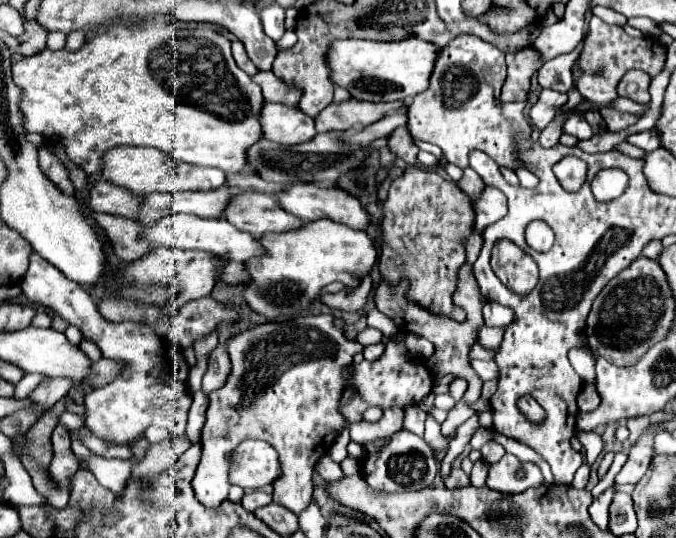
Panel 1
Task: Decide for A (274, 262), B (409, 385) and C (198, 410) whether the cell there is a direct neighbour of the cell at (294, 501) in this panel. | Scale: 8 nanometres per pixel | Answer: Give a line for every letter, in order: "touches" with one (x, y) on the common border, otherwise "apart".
A: touches (288, 317)
B: touches (343, 394)
C: touches (205, 420)

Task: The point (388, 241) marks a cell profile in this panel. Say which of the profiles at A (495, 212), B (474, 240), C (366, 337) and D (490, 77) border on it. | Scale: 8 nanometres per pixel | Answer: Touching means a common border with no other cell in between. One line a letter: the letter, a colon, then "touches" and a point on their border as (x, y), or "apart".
A: touches (474, 214)
B: touches (465, 244)
C: apart
D: touches (409, 130)

